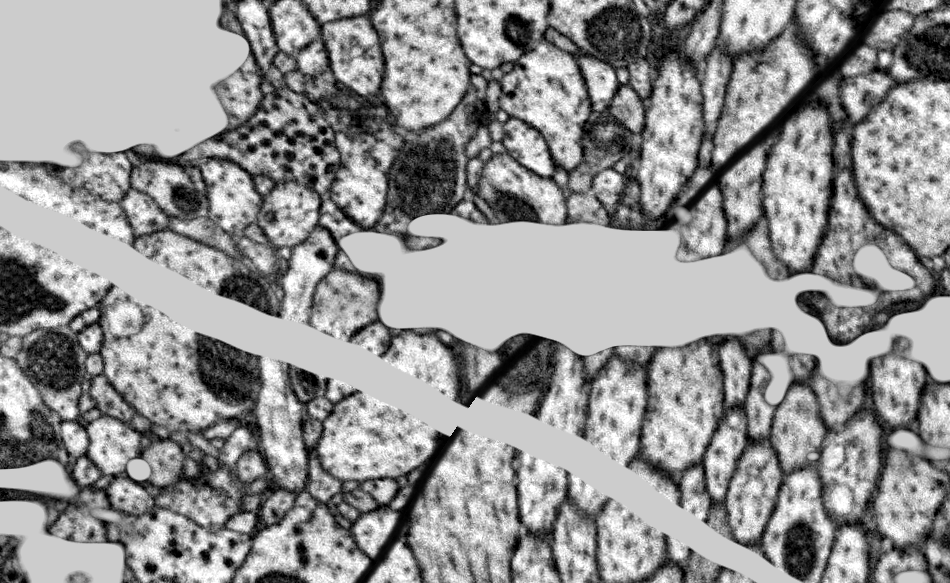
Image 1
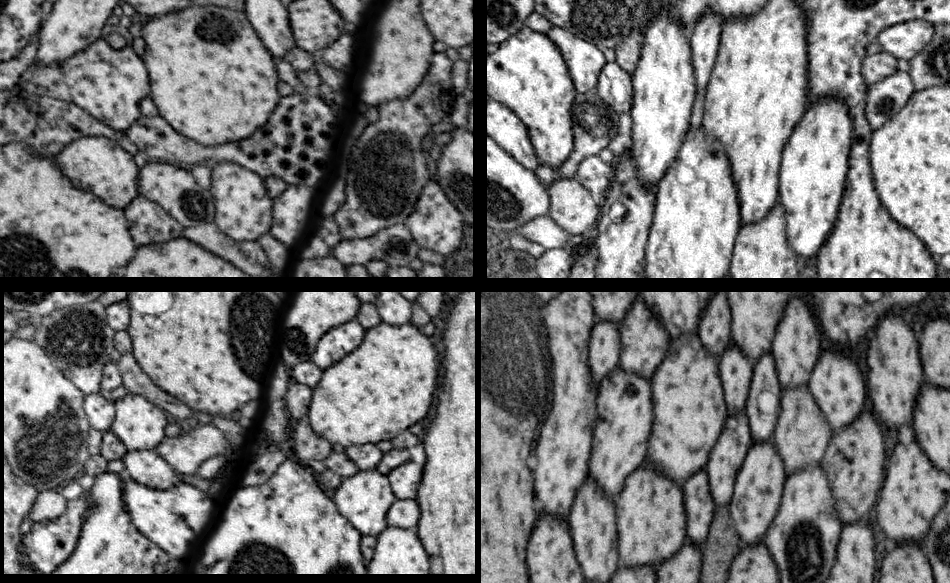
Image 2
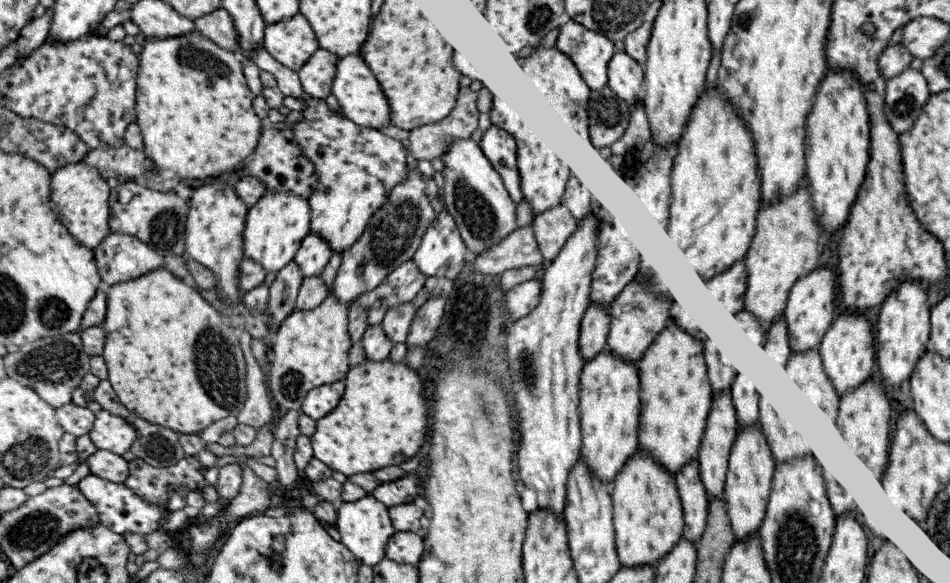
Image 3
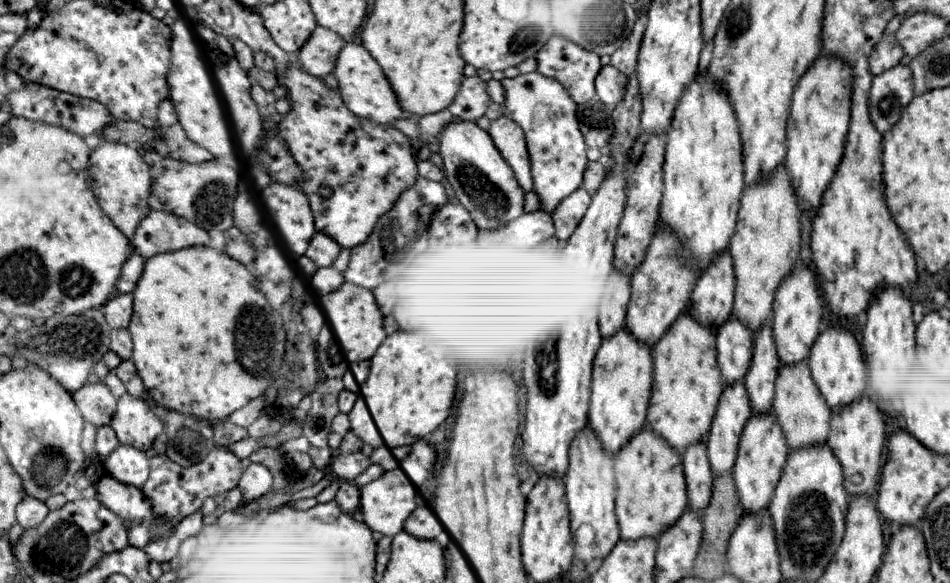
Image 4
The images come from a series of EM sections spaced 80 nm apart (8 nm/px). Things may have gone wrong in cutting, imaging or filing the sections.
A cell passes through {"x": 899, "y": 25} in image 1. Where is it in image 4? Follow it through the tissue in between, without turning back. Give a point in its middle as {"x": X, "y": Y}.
{"x": 917, "y": 32}

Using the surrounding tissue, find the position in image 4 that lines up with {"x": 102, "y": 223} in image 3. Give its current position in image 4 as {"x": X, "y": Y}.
{"x": 138, "y": 197}

